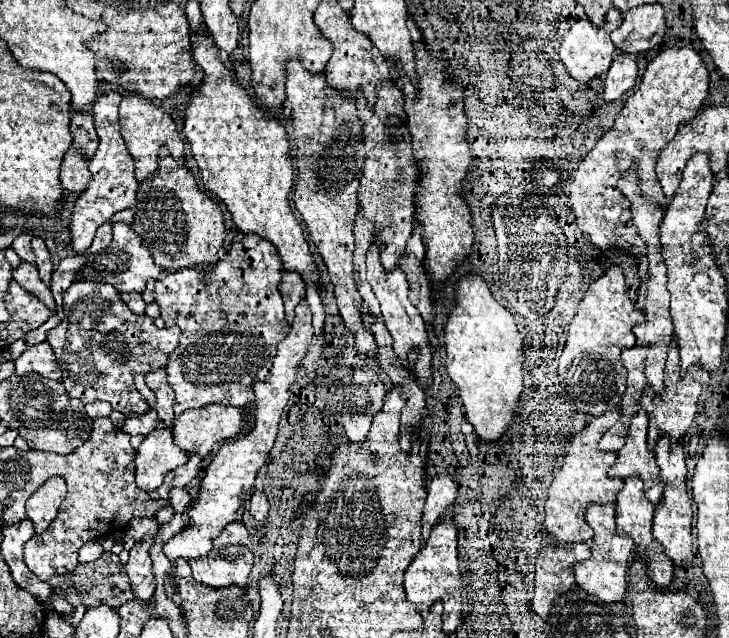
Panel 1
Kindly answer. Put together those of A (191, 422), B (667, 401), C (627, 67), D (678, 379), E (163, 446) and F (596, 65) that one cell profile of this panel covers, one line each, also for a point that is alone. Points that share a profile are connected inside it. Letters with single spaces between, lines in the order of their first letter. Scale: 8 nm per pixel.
A
B D
C
E
F

